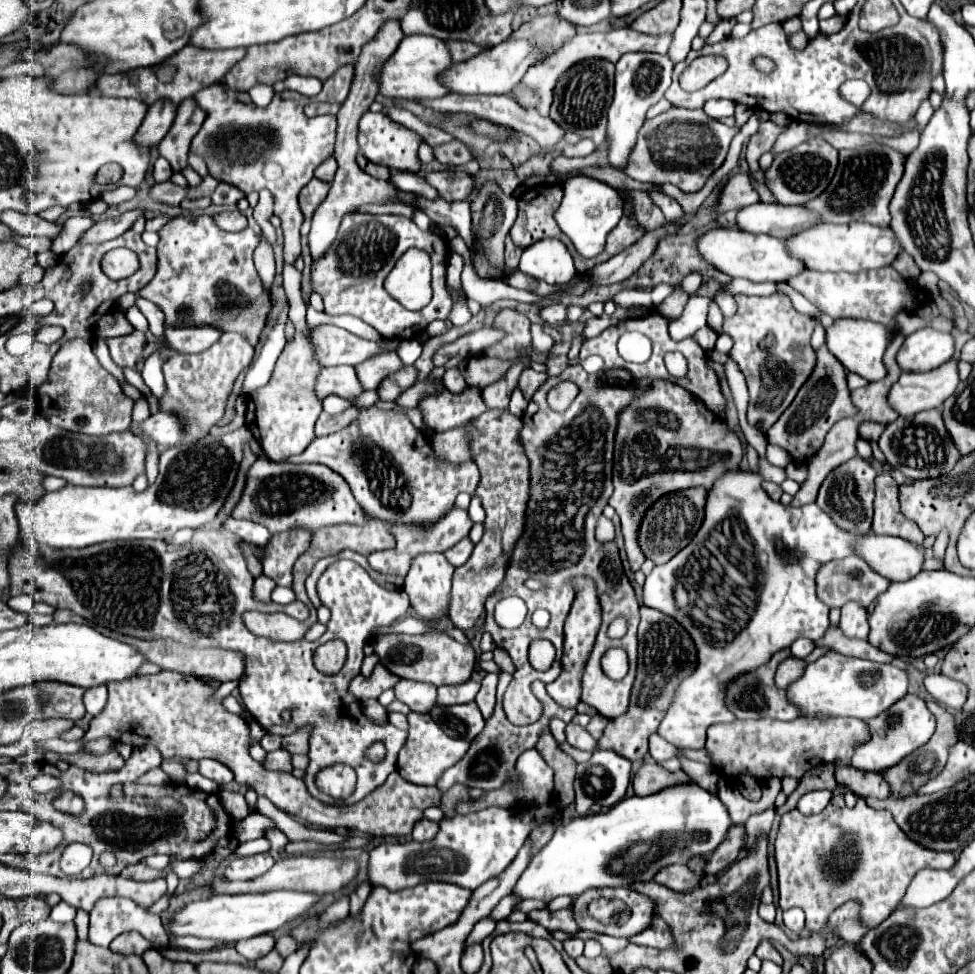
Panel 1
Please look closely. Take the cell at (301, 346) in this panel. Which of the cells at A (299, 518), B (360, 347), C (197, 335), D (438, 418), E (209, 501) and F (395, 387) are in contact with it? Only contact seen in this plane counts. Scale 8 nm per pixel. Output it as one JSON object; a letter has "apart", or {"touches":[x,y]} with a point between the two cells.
{"A":{"touches":[274,461]},"B":{"touches":[312,351]},"C":"apart","D":"apart","E":{"touches":[249,431]},"F":"apart"}

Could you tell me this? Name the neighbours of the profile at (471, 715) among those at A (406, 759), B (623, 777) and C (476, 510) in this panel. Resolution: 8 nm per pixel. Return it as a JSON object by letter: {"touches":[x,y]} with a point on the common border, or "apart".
{"A":{"touches":[445,732]},"B":"apart","C":"apart"}

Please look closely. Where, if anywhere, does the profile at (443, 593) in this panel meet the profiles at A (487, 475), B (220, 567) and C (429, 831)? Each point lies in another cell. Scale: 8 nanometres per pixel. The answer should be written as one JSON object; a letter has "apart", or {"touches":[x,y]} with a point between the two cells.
{"A":{"touches":[450,591]},"B":{"touches":[408,597]},"C":"apart"}

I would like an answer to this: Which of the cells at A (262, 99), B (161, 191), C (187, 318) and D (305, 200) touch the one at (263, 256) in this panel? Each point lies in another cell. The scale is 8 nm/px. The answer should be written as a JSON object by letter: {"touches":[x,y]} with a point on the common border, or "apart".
{"A":"apart","B":"apart","C":{"touches":[255,266]},"D":"apart"}

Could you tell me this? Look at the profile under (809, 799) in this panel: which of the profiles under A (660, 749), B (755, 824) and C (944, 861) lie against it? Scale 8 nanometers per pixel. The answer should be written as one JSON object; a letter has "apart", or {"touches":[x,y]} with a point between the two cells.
{"A":"apart","B":"apart","C":{"touches":[816,813]}}

